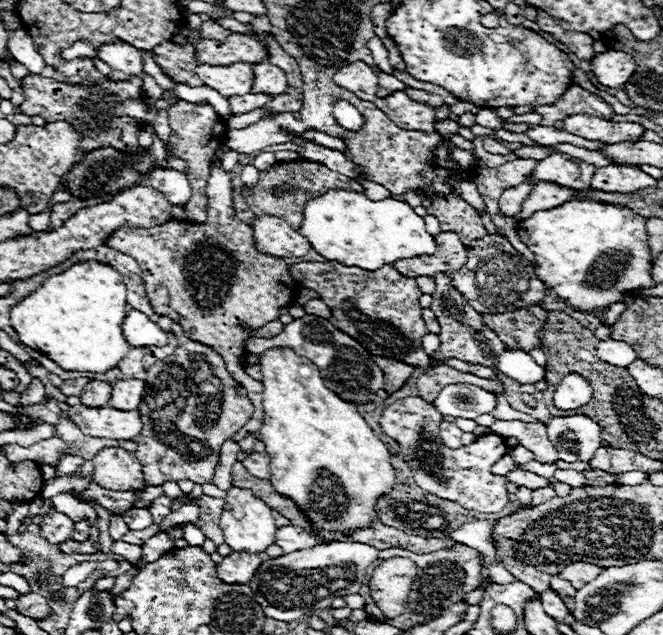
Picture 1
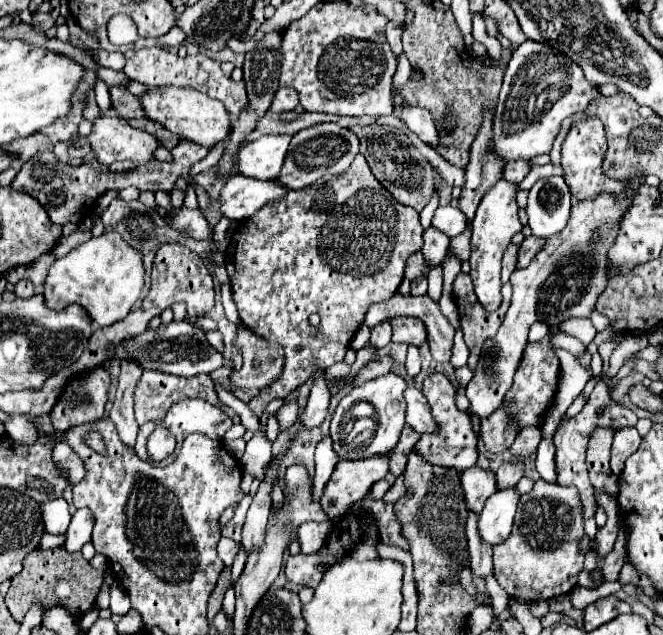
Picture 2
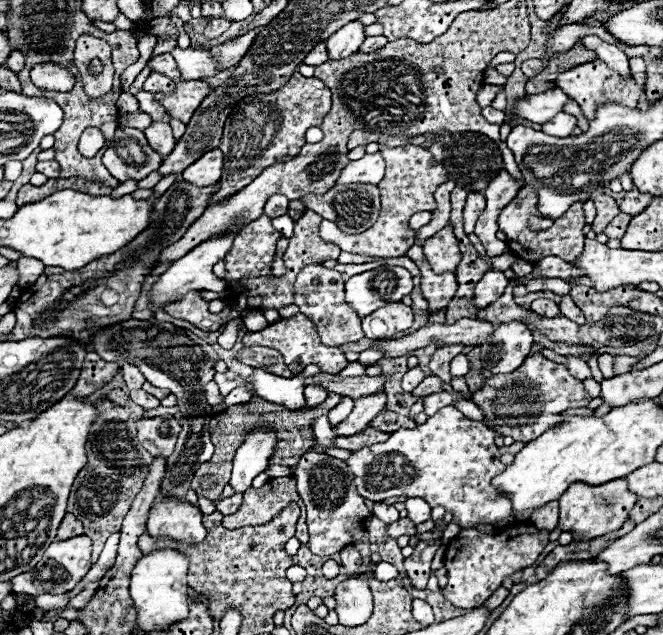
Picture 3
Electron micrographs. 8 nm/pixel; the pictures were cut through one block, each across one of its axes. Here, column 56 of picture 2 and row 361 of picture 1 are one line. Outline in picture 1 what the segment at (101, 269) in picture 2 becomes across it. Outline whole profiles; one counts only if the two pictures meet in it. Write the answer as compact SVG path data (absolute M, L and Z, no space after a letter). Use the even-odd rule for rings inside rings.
M270 348L260 354L260 370L264 384L264 418L260 428L260 440L266 444L270 456L270 480L278 492L292 496L316 526L316 536L322 540L342 540L344 534L356 528L356 524L370 524L376 520L374 502L380 494L388 492L396 480L390 464L390 452L372 432L368 422L358 414L356 404L342 400L338 394L326 388L318 368L300 358L290 348Z

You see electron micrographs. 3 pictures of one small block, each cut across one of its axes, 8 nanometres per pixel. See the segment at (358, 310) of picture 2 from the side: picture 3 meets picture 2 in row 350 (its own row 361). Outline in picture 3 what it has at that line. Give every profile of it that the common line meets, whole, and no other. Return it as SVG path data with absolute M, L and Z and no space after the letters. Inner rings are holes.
M296 314L292 318L282 318L270 326L266 326L264 330L260 332L248 332L244 334L242 338L242 344L244 346L268 346L268 348L274 348L278 350L282 356L284 356L284 362L288 364L288 368L292 372L302 372L302 368L306 368L310 362L312 364L318 364L322 368L322 372L332 372L332 374L338 374L340 370L344 370L348 364L346 364L346 358L342 354L340 348L332 348L332 346L324 346L316 334L316 326L304 316L304 314Z

